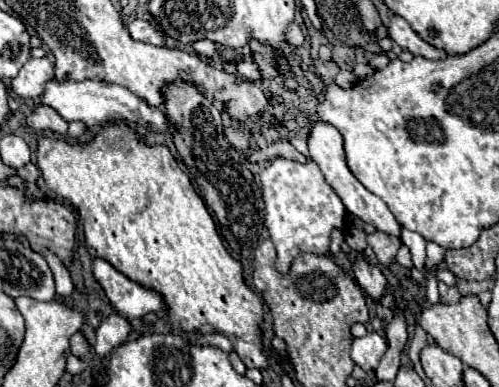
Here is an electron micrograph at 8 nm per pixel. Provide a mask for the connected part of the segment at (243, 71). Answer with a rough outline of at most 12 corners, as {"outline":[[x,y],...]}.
{"outline":[[253,61],[237,63],[237,73],[249,81],[259,81],[261,75]]}

